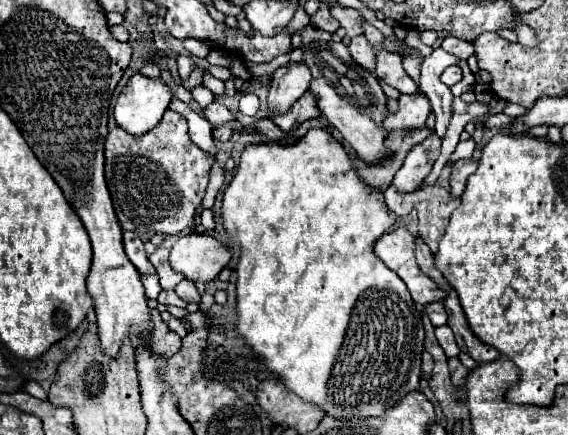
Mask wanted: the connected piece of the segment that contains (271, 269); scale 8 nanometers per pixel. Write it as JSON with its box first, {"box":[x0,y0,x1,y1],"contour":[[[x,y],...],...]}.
{"box":[222,129,424,419],"contour":[[[310,129],[298,143],[294,143],[294,147],[280,147],[278,143],[246,147],[240,157],[238,171],[224,191],[222,225],[228,241],[238,241],[240,245],[240,259],[236,267],[236,333],[252,347],[256,355],[264,357],[268,371],[278,377],[286,385],[286,389],[296,393],[300,399],[318,405],[326,415],[332,415],[336,419],[382,417],[388,409],[396,407],[408,393],[420,389],[420,353],[424,349],[422,313],[412,301],[410,291],[404,287],[404,281],[380,259],[376,259],[376,255],[372,255],[372,243],[380,235],[384,235],[394,225],[394,221],[396,215],[386,207],[382,191],[372,191],[372,187],[360,181],[356,171],[352,171],[348,155],[342,149],[340,141],[324,129]]]}

